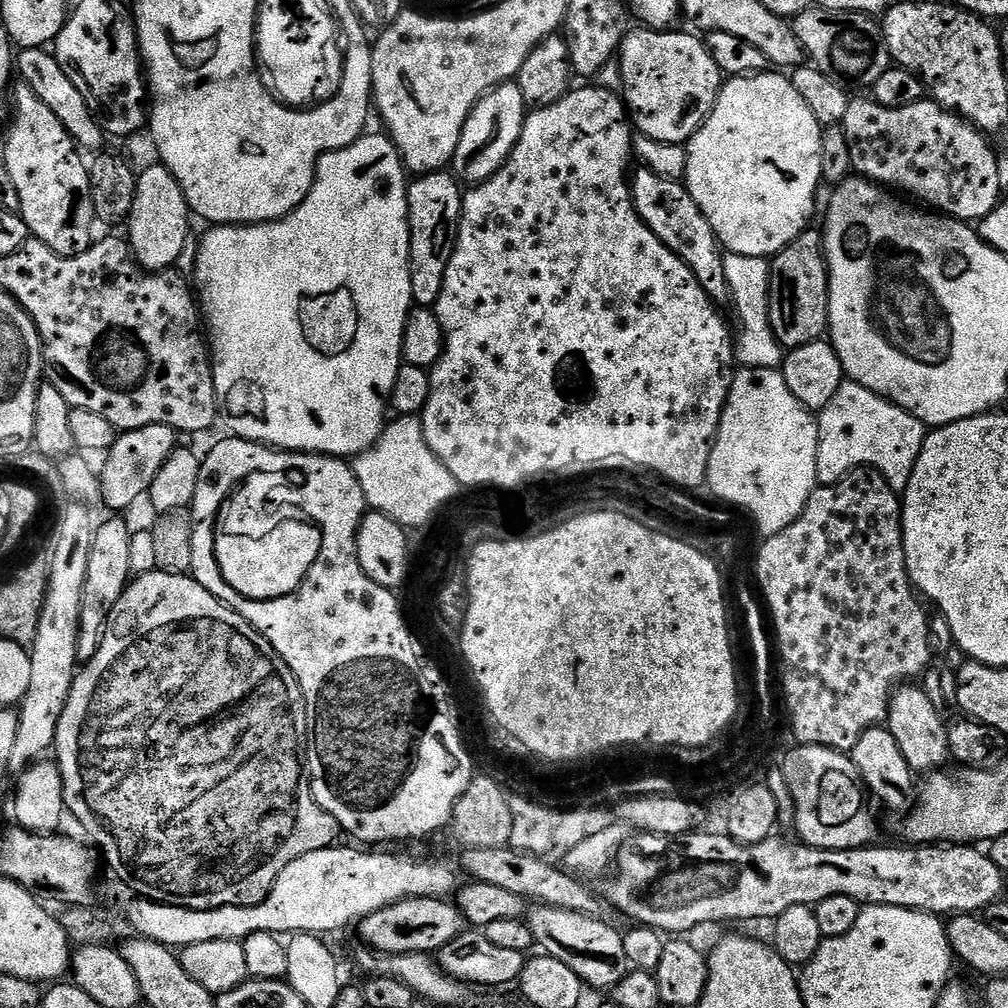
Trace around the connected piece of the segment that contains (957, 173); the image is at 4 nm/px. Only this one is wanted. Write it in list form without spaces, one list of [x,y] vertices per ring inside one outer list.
[[[852,98],[846,106],[846,118],[842,127],[850,146],[853,169],[863,179],[892,190],[901,188],[904,192],[913,192],[921,200],[921,205],[937,213],[950,216],[954,220],[979,222],[988,217],[1002,199],[1002,165],[996,161],[995,150],[988,145],[989,137],[968,120],[962,119],[955,112],[949,112],[931,98],[914,102],[914,106],[901,108],[878,106],[878,102],[871,98]]]

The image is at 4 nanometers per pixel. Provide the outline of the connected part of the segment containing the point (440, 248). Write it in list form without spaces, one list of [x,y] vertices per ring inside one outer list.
[[[451,171],[426,172],[409,183],[410,286],[412,299],[419,307],[432,308],[442,294],[446,266],[450,266],[450,258],[456,248],[456,231],[460,228],[463,205],[462,185]]]

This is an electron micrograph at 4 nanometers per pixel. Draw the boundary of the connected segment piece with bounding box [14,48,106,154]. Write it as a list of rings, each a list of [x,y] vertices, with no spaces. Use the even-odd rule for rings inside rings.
[[[25,48],[15,57],[14,68],[19,79],[28,84],[30,90],[34,90],[34,94],[38,94],[42,102],[46,102],[46,106],[50,106],[50,111],[58,117],[58,122],[62,122],[62,126],[66,126],[76,145],[84,150],[89,148],[89,153],[92,154],[99,153],[103,149],[100,147],[103,146],[104,140],[106,141],[104,128],[94,118],[90,106],[86,106],[86,98],[82,98],[82,93],[74,87],[74,82],[66,78],[62,66],[58,66],[56,57],[51,51],[44,48]]]

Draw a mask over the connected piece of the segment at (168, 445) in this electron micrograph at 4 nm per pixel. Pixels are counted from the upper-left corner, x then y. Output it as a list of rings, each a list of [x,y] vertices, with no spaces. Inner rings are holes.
[[[165,424],[142,426],[138,430],[120,432],[112,443],[110,451],[103,457],[104,469],[99,469],[100,499],[103,507],[113,508],[113,513],[120,514],[136,499],[143,497],[148,487],[154,482],[154,474],[162,468],[162,462],[170,458],[170,454],[178,446],[178,433],[175,428]]]

